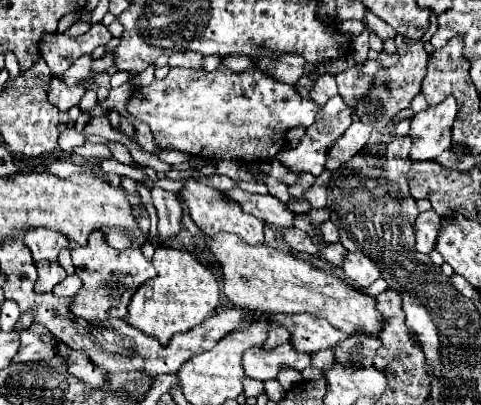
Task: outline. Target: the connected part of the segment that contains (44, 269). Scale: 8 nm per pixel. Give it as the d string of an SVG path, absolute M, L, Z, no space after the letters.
M38 262L36 268L38 268L38 280L36 280L38 292L50 292L58 282L66 278L66 272L58 262Z

